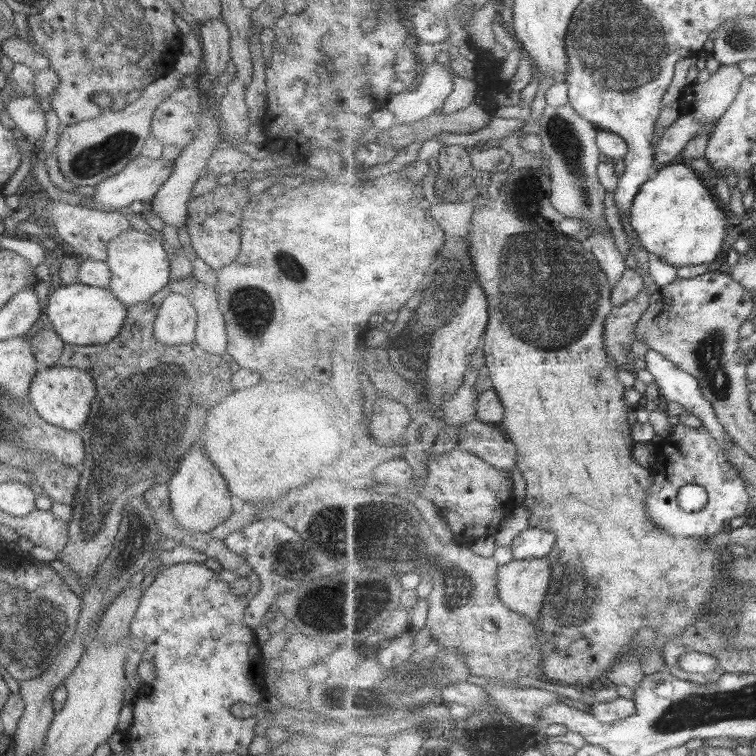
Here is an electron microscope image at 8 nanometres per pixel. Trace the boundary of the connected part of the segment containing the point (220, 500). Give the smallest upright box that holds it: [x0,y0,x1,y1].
[167,448,237,533]

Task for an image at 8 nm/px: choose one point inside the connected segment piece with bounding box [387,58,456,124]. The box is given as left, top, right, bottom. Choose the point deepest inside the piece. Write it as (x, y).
(437, 84)

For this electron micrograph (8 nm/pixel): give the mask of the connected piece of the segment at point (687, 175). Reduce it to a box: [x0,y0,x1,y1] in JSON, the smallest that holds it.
[630,161,733,268]

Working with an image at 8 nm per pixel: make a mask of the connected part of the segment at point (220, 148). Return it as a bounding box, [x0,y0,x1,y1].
[204,140,254,177]

